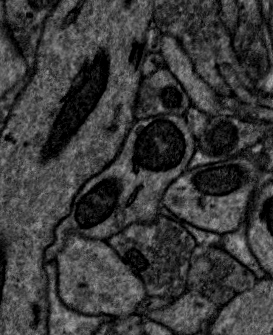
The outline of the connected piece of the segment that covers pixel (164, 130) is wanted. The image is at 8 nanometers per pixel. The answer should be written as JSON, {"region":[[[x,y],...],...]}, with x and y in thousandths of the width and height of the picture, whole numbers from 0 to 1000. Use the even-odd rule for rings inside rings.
{"region":[[[674,343],[495,358],[425,472],[275,582],[256,636],[212,666],[198,719],[161,749],[161,785],[201,776],[249,699],[392,716],[484,666],[564,660],[608,561],[685,504],[718,448],[718,415]]]}

